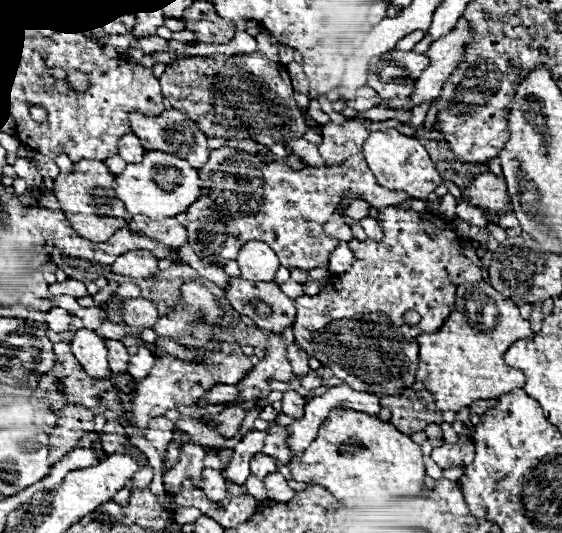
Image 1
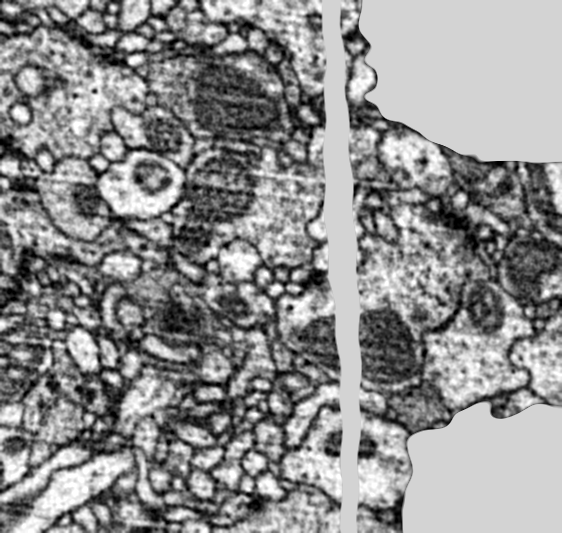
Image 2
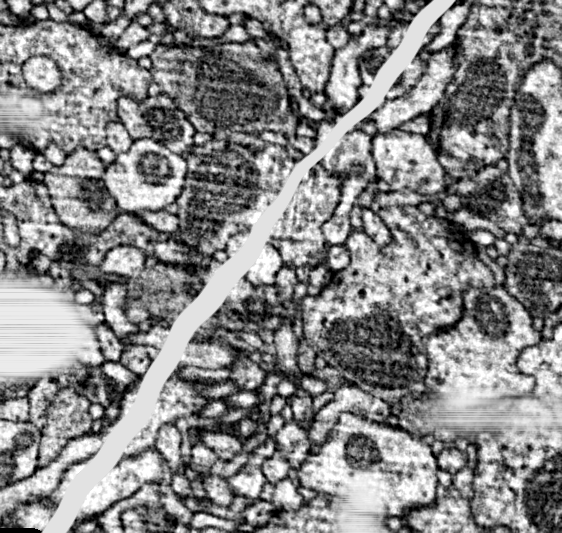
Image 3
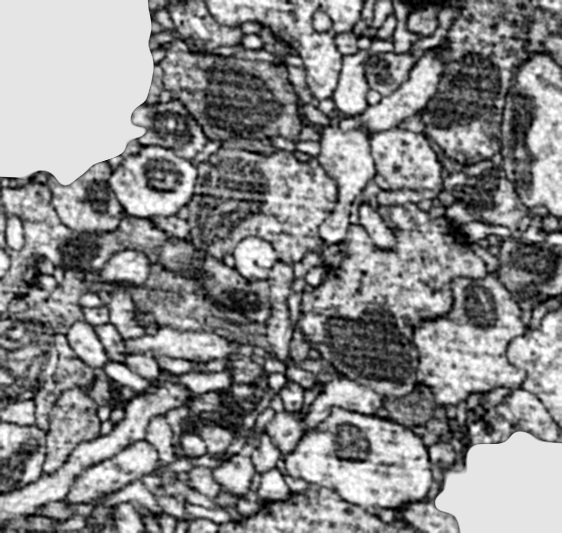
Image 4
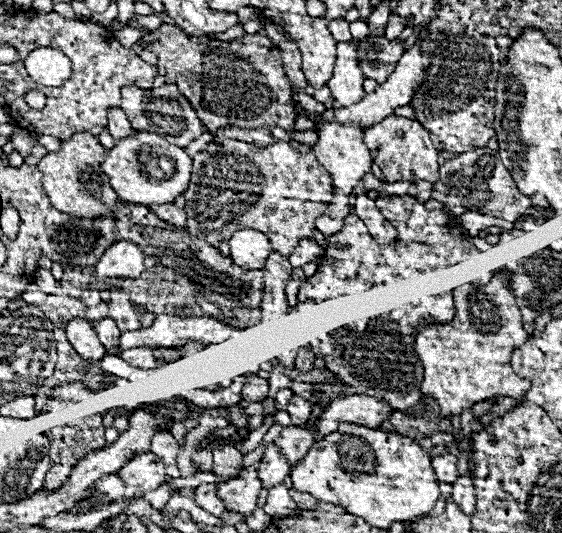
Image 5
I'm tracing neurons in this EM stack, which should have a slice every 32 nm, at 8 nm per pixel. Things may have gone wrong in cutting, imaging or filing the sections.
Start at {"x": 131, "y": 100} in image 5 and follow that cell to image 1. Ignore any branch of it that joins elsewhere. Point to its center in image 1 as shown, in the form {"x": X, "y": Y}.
{"x": 173, "y": 133}

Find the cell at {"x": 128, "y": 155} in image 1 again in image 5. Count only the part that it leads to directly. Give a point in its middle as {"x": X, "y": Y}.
{"x": 118, "y": 125}

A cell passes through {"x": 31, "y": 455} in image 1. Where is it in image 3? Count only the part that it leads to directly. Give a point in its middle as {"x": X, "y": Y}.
{"x": 7, "y": 452}

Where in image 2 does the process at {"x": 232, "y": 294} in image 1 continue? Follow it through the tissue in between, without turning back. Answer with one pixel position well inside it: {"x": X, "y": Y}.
{"x": 243, "y": 303}

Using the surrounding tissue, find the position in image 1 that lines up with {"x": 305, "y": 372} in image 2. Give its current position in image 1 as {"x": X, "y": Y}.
{"x": 318, "y": 372}

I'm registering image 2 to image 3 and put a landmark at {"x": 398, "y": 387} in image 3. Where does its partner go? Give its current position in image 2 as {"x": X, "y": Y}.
{"x": 396, "y": 381}

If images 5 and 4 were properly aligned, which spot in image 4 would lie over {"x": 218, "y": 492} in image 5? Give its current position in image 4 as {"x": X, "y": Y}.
{"x": 211, "y": 475}

